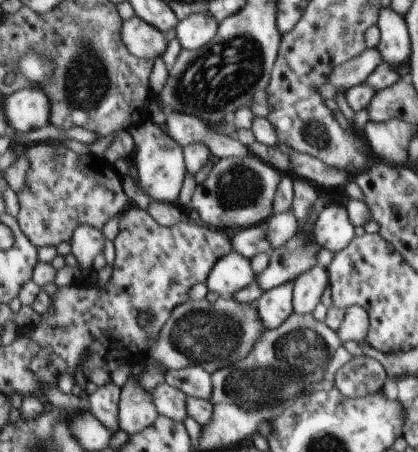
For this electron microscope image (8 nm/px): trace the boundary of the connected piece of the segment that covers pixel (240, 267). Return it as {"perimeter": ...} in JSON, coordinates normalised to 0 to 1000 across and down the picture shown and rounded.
{"perimeter":[[[555,553],[517,577],[490,626],[500,642],[517,646],[531,659],[550,662],[605,619],[610,602],[603,597],[596,571]]]}

